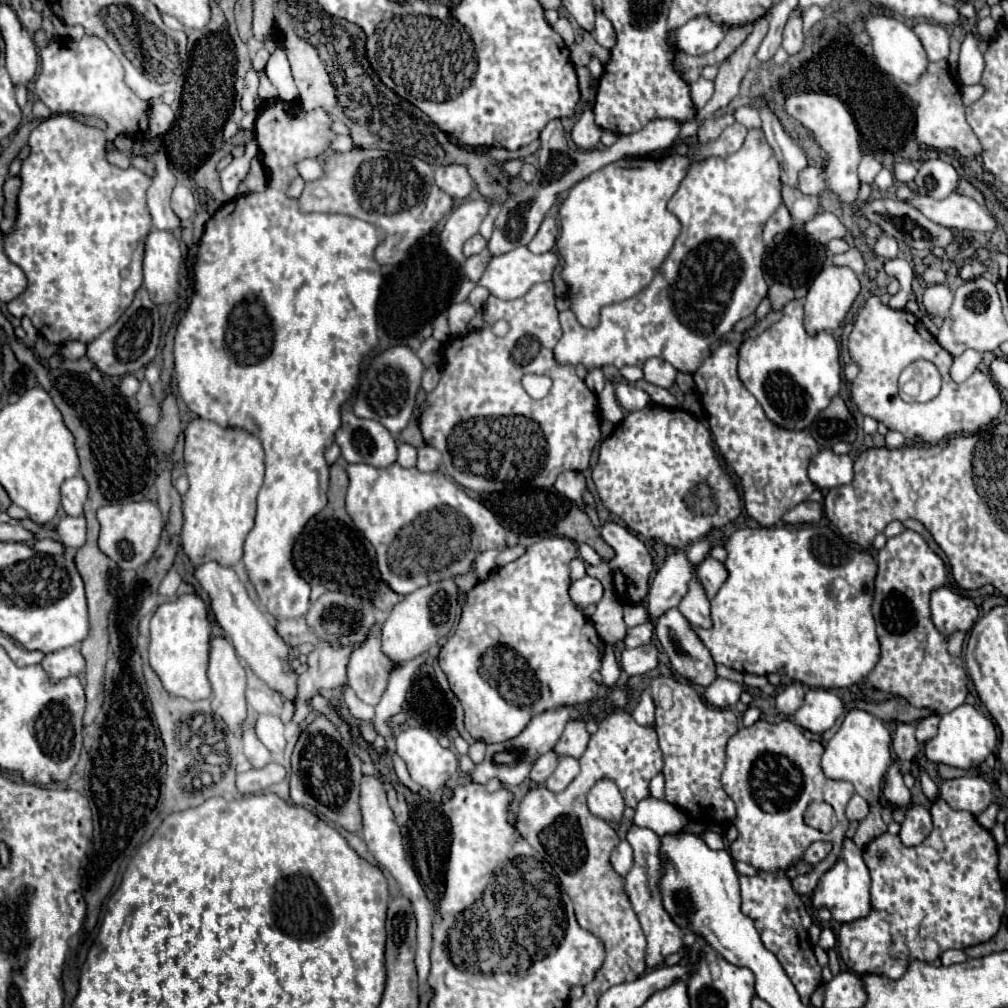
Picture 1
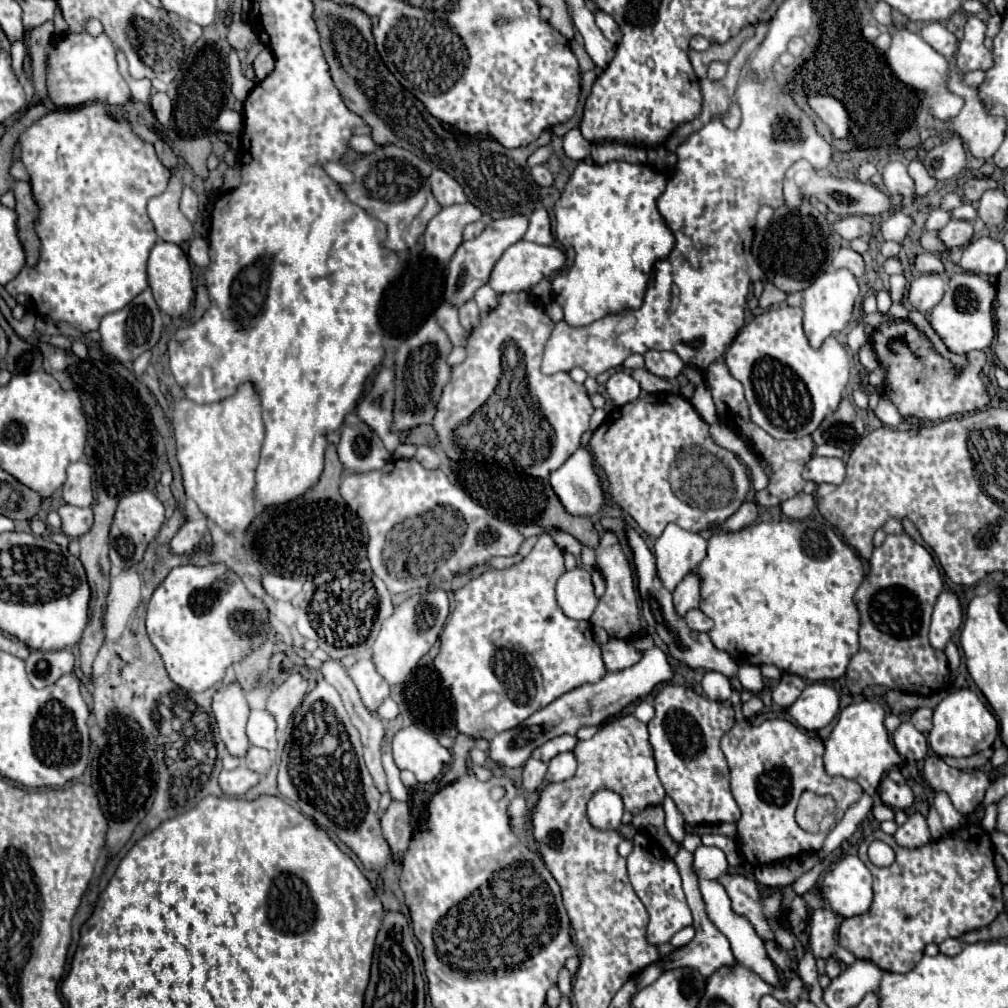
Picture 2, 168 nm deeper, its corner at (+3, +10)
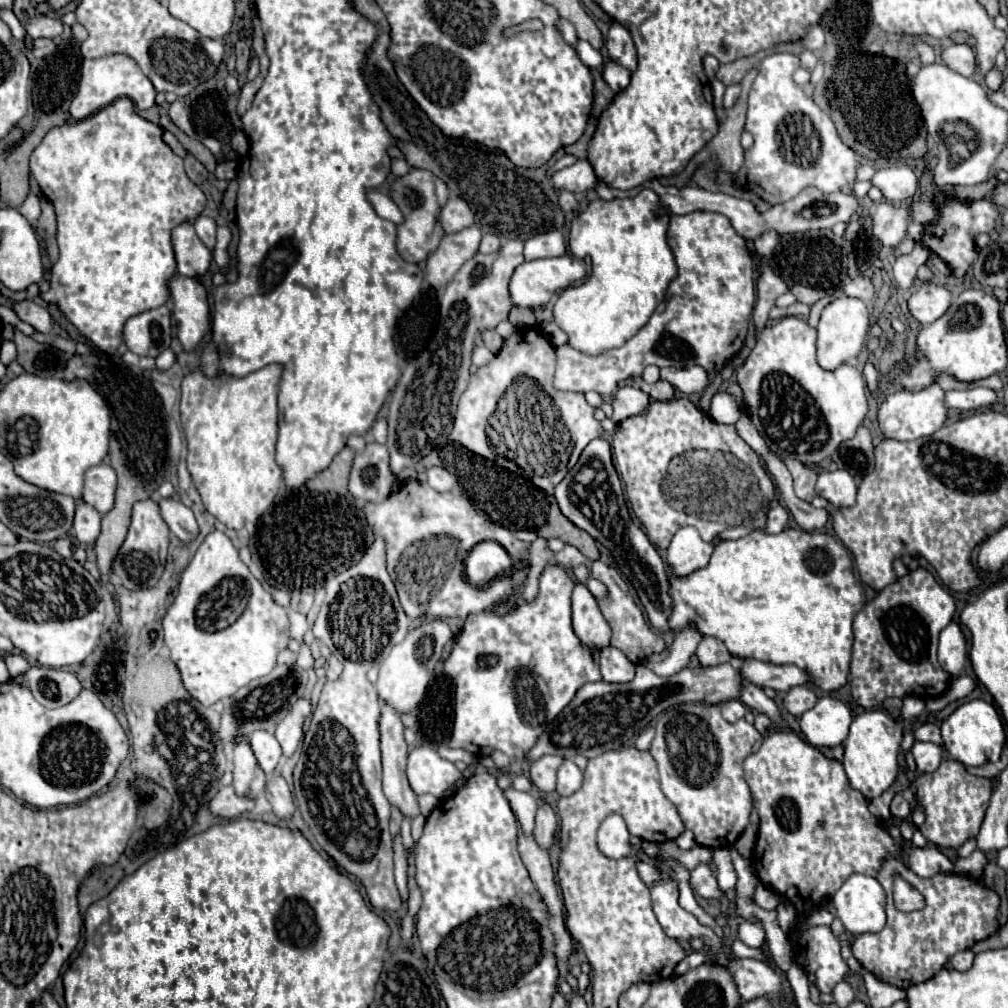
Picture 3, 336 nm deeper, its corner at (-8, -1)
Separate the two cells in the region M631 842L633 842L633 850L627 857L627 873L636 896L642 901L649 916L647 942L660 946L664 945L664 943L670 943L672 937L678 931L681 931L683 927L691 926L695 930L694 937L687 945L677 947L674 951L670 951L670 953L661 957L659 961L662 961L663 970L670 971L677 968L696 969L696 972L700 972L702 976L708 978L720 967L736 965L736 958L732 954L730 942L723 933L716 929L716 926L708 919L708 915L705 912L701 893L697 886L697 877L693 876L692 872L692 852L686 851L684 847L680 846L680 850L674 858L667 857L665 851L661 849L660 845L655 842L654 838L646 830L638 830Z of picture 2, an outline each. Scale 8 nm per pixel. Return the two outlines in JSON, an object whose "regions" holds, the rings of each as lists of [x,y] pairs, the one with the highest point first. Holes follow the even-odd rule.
{"regions":[[[[638,830],[631,842],[633,850],[627,857],[627,873],[636,896],[642,901],[649,916],[647,942],[655,946],[670,943],[678,931],[693,924],[693,915],[682,889],[681,875],[673,858],[667,857],[648,831]]],[[[680,846],[680,850],[673,860],[681,875],[682,889],[684,890],[686,901],[693,915],[693,924],[691,927],[695,930],[695,934],[687,945],[675,948],[674,951],[670,951],[667,955],[662,956],[659,961],[662,961],[664,971],[677,968],[690,968],[696,969],[696,972],[700,972],[702,976],[708,978],[720,967],[736,965],[736,958],[732,954],[728,939],[716,929],[716,926],[708,919],[708,915],[705,912],[704,903],[701,900],[701,893],[697,886],[697,877],[693,876],[692,872],[692,852],[686,851],[684,847]]]]}

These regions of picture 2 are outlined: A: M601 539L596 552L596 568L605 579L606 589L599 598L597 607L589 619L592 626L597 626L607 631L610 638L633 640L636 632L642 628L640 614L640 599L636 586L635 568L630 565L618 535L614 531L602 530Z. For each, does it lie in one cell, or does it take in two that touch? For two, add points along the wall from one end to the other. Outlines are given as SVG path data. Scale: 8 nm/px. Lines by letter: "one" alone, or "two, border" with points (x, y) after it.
A: one

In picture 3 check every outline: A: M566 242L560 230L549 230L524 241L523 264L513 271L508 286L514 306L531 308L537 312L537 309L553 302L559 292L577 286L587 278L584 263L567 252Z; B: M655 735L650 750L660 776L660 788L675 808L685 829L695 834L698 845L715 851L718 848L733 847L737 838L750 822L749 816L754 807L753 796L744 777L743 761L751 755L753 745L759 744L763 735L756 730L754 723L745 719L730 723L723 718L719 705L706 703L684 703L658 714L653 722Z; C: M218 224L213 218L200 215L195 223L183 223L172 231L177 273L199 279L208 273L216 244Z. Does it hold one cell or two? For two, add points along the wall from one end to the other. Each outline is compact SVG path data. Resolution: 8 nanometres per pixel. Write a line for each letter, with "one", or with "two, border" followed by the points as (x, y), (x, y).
A: two, border (566, 253), (545, 257), (524, 261)
B: one
C: two, border (193, 224), (195, 235), (211, 251)

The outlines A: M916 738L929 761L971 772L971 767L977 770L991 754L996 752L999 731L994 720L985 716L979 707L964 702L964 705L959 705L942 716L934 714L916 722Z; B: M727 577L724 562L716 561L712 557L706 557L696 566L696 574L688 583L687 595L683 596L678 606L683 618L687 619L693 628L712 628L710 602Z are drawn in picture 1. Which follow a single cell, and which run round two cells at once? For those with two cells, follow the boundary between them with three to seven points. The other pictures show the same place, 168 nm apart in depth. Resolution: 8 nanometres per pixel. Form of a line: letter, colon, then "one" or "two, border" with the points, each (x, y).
A: two, border (940, 716), (937, 730), (922, 746)
B: two, border (695, 575), (705, 591), (709, 602)

